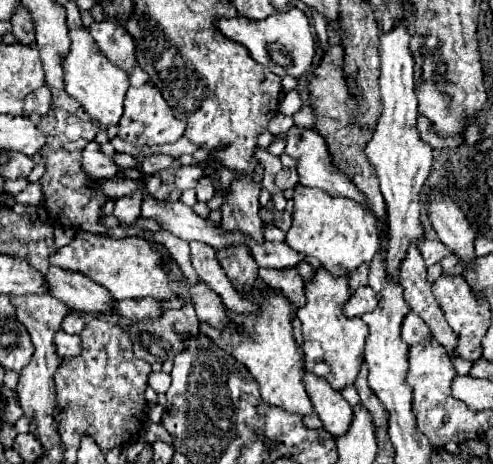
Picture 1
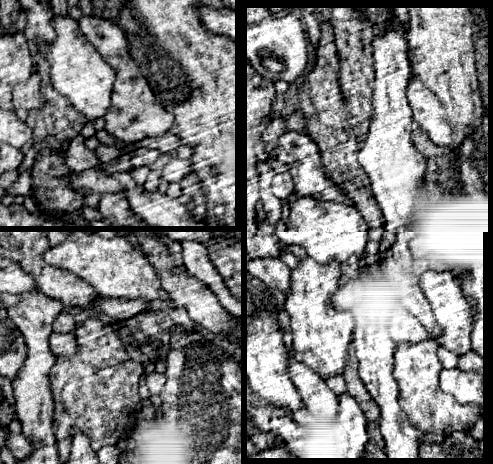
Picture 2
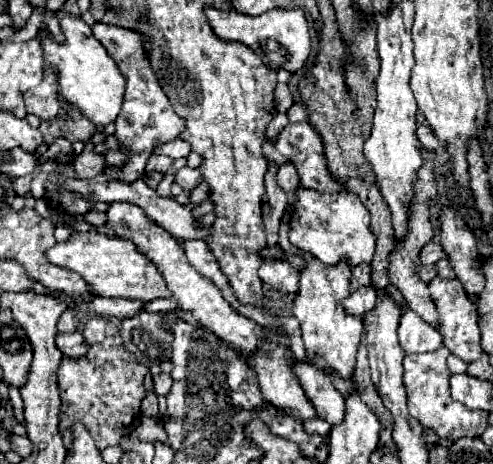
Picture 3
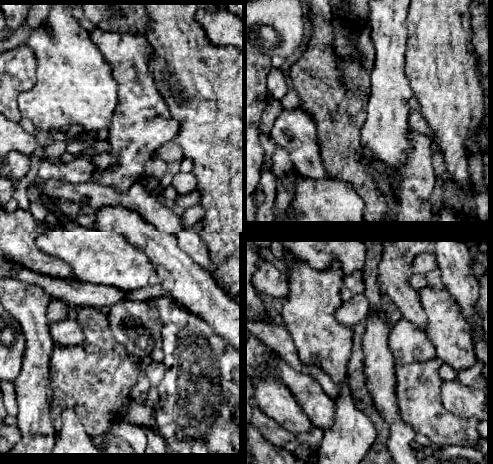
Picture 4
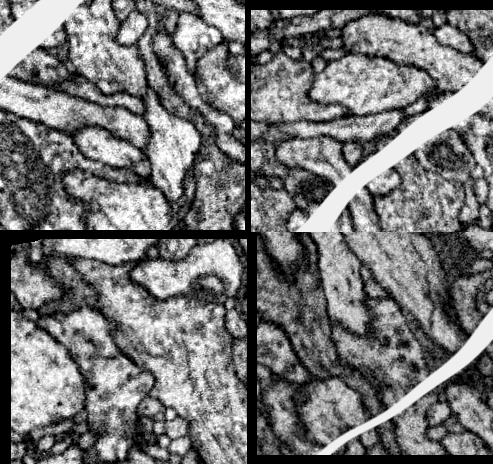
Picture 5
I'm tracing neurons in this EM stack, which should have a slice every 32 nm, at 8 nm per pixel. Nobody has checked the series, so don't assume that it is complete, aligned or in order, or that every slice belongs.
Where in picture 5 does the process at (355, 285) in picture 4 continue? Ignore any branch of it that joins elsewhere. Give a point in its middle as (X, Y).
(122, 3)

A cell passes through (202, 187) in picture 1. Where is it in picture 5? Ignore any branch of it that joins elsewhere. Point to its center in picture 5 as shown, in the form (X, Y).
(181, 446)

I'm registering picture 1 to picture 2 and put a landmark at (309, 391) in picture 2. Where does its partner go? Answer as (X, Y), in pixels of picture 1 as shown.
(320, 397)

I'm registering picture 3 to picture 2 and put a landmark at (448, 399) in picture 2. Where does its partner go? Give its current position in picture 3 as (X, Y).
(459, 405)

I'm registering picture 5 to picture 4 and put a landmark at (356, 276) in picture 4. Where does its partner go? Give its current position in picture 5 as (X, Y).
(380, 448)

